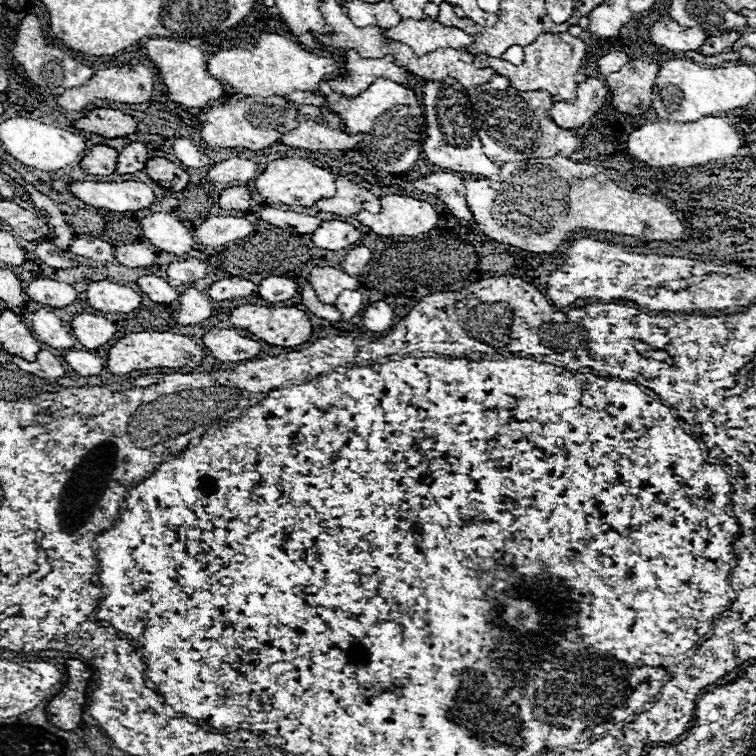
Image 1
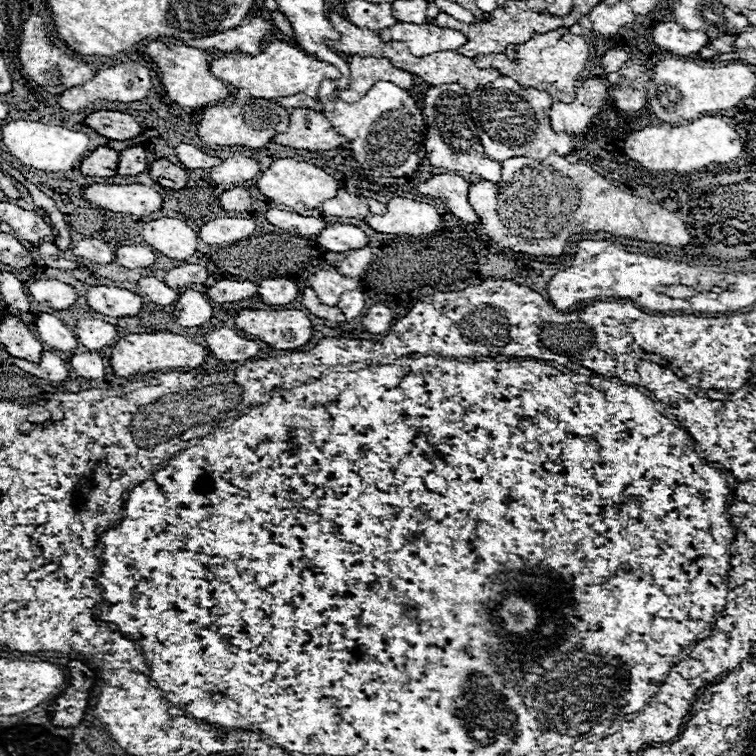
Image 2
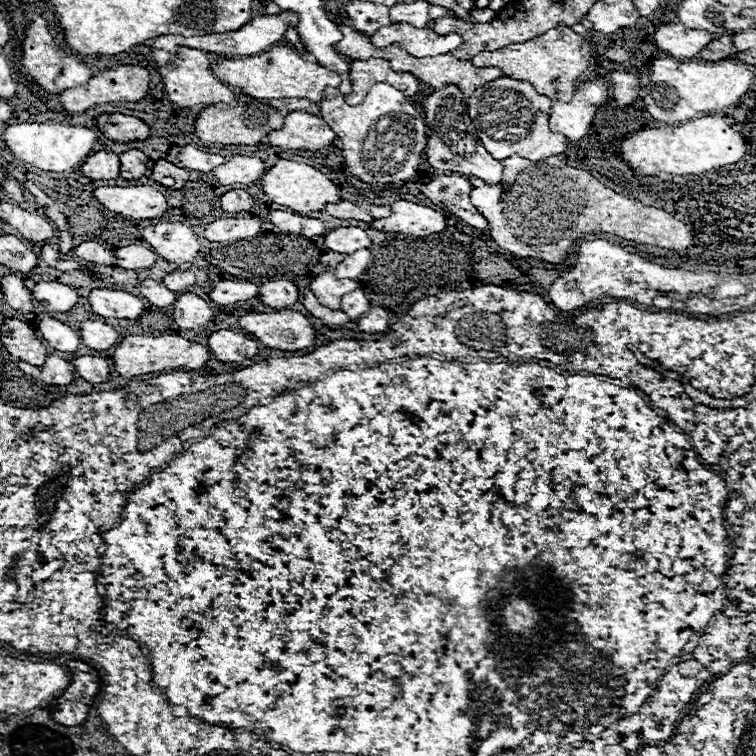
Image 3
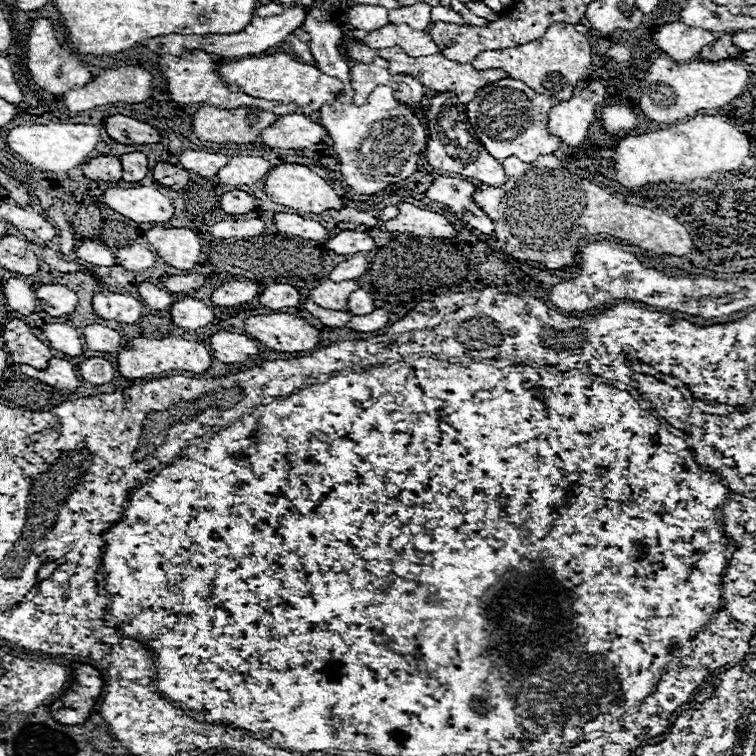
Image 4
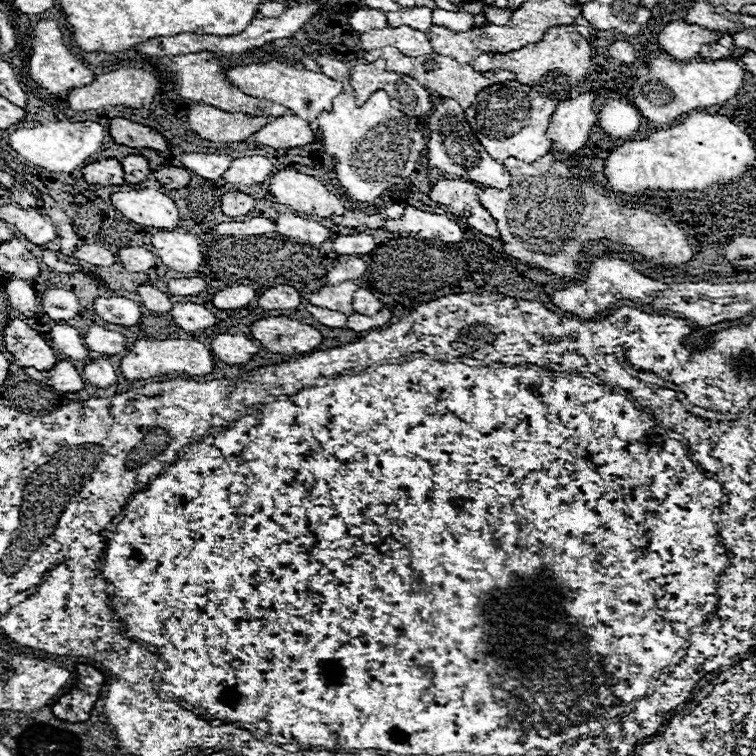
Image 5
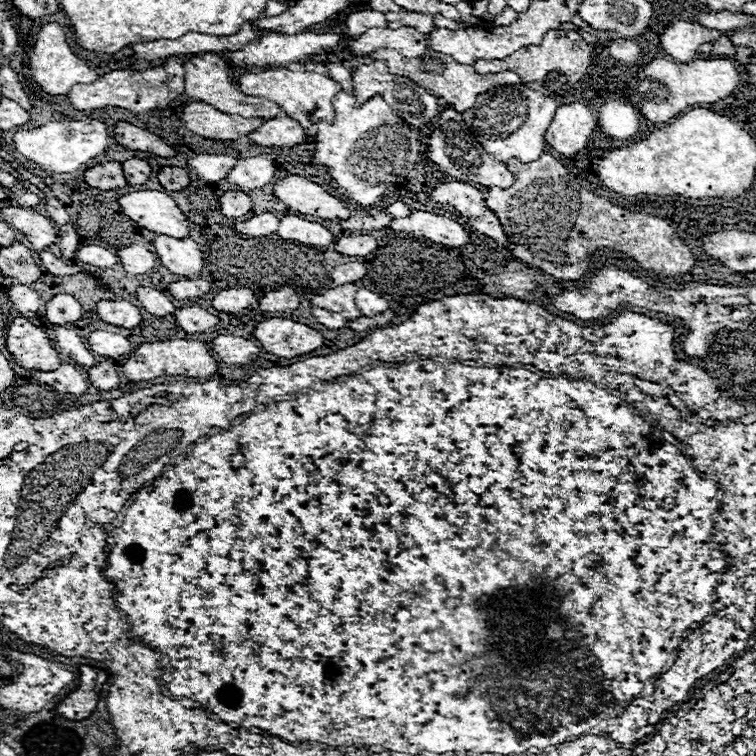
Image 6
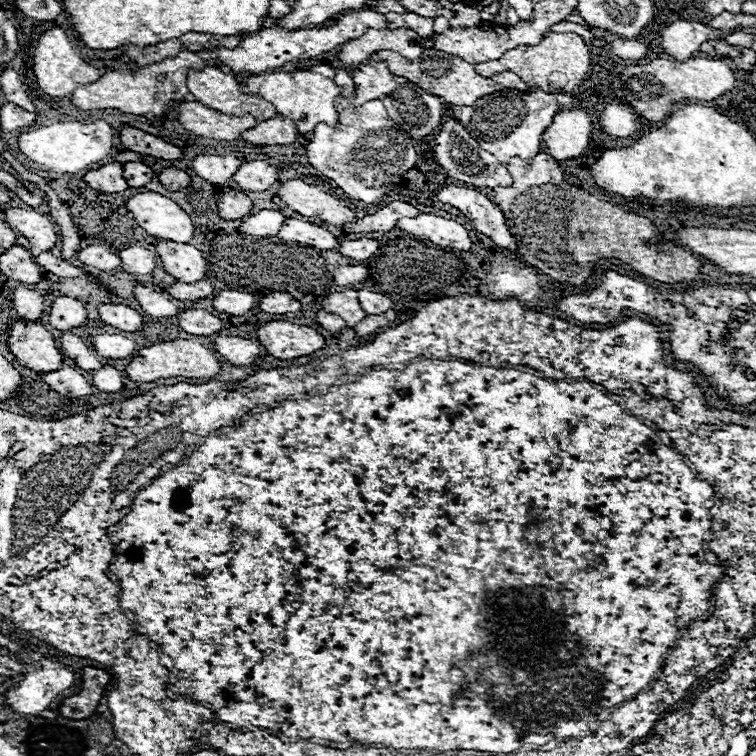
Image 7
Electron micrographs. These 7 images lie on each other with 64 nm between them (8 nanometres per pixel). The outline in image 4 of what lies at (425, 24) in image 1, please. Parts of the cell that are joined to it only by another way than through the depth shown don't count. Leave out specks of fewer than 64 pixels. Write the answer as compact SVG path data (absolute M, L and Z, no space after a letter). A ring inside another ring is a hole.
M388 24L386 28L378 28L370 32L362 42L370 44L370 48L400 46L410 56L432 56L440 52L440 48L434 44L428 32L414 30L408 24L400 24L400 26Z

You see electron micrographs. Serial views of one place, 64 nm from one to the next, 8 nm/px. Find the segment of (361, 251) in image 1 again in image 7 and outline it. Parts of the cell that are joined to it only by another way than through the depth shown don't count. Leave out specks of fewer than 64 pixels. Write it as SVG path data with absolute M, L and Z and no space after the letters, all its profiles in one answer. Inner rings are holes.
M346 264L346 266L338 266L334 272L332 272L332 280L334 284L338 286L352 286L356 282L362 282L364 278L368 276L368 268L362 266L362 264Z

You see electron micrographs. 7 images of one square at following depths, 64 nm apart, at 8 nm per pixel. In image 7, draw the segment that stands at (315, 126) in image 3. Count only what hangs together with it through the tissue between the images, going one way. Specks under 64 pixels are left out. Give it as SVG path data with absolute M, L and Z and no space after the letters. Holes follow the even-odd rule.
M276 116L264 122L258 122L256 128L246 130L242 134L242 138L254 146L288 146L292 142L296 142L296 138L300 136L296 124L284 116Z

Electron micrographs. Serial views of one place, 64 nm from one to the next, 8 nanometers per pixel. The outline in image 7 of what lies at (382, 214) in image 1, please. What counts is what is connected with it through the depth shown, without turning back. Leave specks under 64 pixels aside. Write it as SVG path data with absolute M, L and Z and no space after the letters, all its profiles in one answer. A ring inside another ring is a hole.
M420 212L416 218L402 218L398 220L398 228L408 234L412 232L418 238L426 238L432 244L452 250L470 250L472 246L468 230L462 224L454 220L446 220L436 214Z

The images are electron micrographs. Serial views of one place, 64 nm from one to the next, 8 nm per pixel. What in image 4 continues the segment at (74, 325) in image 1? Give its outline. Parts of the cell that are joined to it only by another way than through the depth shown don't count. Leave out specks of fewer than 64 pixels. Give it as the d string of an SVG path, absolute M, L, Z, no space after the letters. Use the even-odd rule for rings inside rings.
M88 324L84 328L84 340L90 350L96 352L118 352L120 350L120 334L102 324Z

